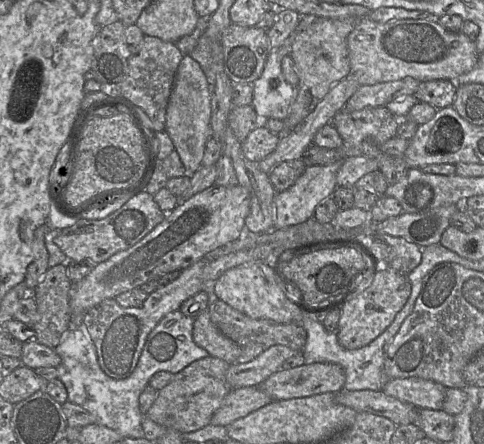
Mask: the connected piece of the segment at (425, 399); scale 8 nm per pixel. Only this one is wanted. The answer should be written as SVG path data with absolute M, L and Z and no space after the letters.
M419 377L388 380L382 391L418 409L442 410L446 388L435 381Z

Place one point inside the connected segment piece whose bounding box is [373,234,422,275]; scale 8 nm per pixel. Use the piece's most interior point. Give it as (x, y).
(405, 256)

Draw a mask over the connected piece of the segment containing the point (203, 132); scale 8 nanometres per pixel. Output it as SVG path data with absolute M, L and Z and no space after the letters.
M184 55L174 79L167 110L165 131L170 136L185 169L196 172L201 165L207 140L210 138L211 102L209 83L200 64Z

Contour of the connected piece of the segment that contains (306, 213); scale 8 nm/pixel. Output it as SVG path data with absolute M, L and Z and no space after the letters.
M341 163L308 166L291 187L277 193L274 228L297 225L313 217L316 206L337 188L336 175Z

